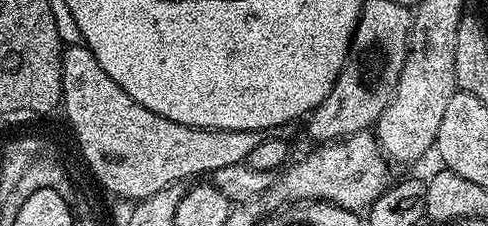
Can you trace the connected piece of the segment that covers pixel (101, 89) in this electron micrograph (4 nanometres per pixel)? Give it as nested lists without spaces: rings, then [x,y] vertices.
[[[83,44],[66,45],[61,55],[61,101],[65,118],[77,137],[77,146],[89,165],[89,170],[101,181],[105,190],[113,193],[114,199],[140,200],[147,196],[155,196],[159,188],[167,188],[176,182],[197,180],[200,174],[211,176],[219,168],[227,168],[230,164],[248,163],[252,150],[263,140],[294,141],[297,126],[273,126],[269,130],[204,130],[198,126],[175,124],[175,120],[164,118],[162,114],[151,112],[151,108],[143,108],[103,68],[99,68],[99,60]]]

